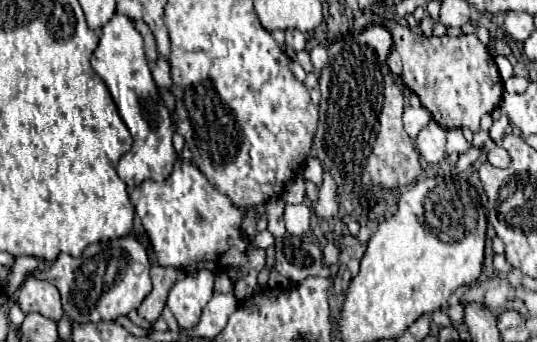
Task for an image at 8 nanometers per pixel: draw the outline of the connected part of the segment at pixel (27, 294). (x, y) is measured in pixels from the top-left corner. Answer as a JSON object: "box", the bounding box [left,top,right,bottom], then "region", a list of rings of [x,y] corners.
{"box":[16,276,62,320],"region":[[[28,276],[18,288],[16,302],[24,314],[38,312],[52,320],[62,318],[62,304],[60,304],[58,288],[46,280],[36,280],[34,276]]]}

